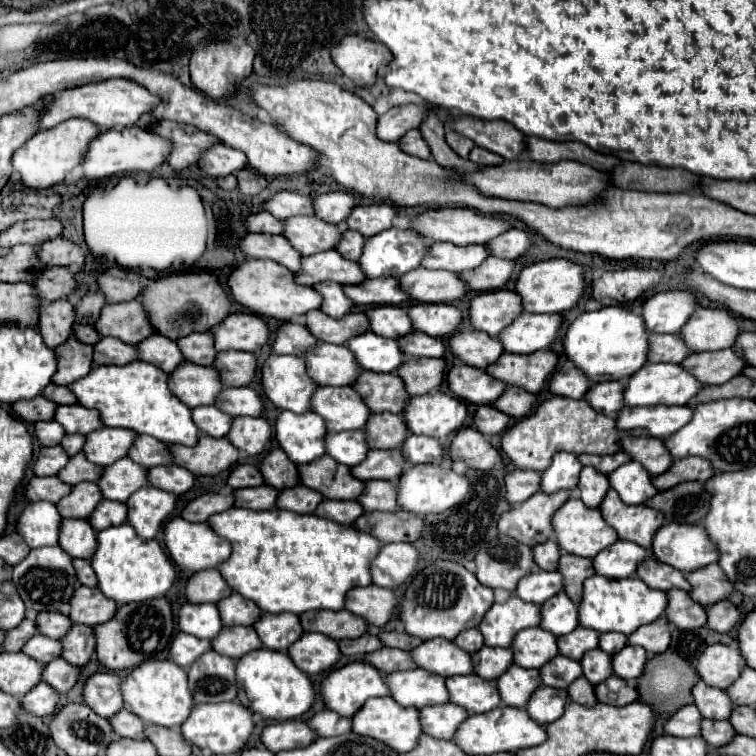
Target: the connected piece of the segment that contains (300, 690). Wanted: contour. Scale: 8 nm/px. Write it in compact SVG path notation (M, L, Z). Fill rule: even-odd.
M258 649L250 651L250 655L242 655L238 659L238 699L244 707L252 713L262 715L264 719L296 719L304 715L314 703L314 687L306 673L302 673L288 657L288 653L272 651L272 649Z

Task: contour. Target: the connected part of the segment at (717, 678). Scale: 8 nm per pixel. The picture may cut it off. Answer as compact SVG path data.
M716 643L716 645L708 645L700 653L696 671L706 685L728 689L738 679L744 665L746 663L738 649Z

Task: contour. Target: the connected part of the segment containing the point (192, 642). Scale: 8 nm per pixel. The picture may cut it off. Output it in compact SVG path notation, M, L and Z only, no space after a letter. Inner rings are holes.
M178 633L170 643L170 661L178 663L180 667L186 669L206 651L210 651L208 639L198 639L194 635Z

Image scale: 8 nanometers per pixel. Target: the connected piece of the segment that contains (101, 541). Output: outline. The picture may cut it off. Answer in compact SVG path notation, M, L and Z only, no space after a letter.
M126 523L108 527L96 535L98 547L90 559L90 565L98 579L98 589L104 593L104 597L122 603L134 603L142 599L154 599L162 597L174 583L176 571L164 549L156 539L144 541L140 539L134 529Z

